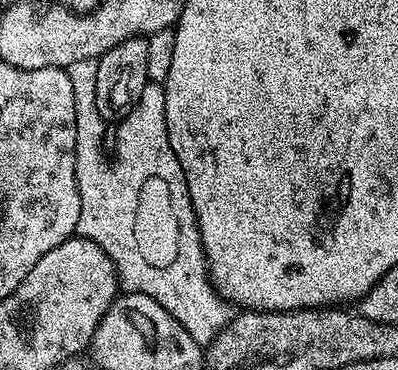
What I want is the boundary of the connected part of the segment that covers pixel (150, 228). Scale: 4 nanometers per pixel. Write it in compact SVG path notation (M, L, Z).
M157 80L147 82L144 96L140 96L136 108L132 108L132 112L117 123L116 130L118 139L114 142L114 163L110 163L109 157L104 154L94 154L94 150L86 150L86 154L82 154L82 146L90 146L94 138L102 138L94 134L94 126L90 126L90 122L82 126L82 134L76 134L76 184L80 188L77 233L92 240L109 256L118 275L119 287L125 293L152 296L160 308L172 312L172 316L184 324L184 332L188 332L192 340L205 348L230 323L232 306L220 297L210 283L210 269L206 267L206 253L200 240L192 200L188 196L184 168L180 168L180 160L176 152L172 152L172 144L168 140L165 85Z

